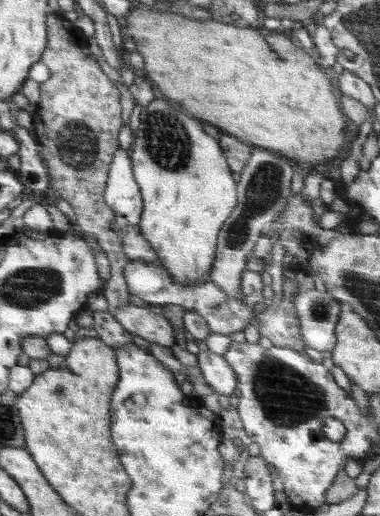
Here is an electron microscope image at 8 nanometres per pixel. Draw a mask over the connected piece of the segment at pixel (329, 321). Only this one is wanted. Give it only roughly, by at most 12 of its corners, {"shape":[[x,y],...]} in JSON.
{"shape":[[298,290],[293,304],[304,343],[337,345],[342,307],[330,292]]}

